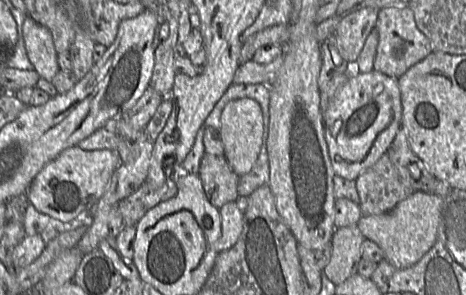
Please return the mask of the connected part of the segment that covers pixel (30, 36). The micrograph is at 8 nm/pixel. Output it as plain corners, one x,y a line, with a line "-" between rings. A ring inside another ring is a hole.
27,16
22,25
22,33
33,69
41,78
52,82
59,71
59,66
51,31

